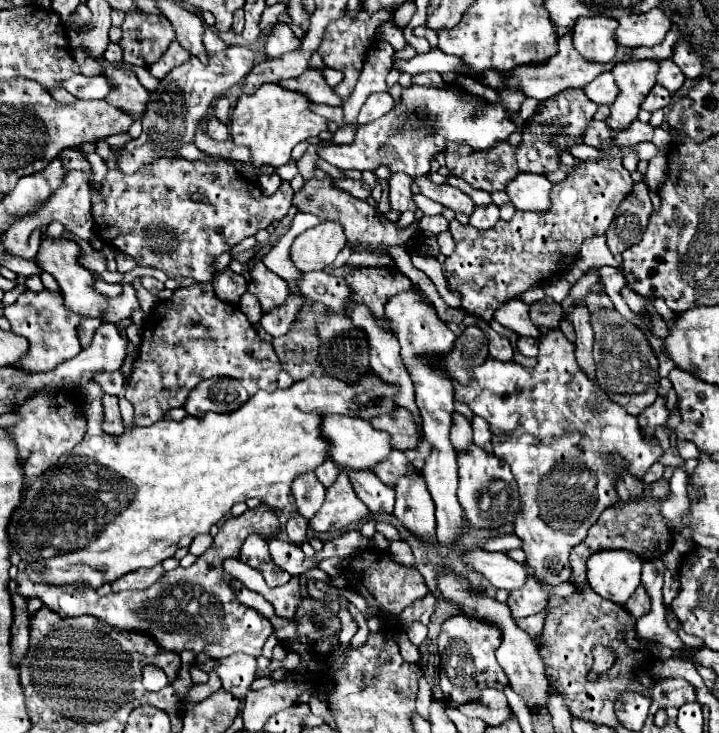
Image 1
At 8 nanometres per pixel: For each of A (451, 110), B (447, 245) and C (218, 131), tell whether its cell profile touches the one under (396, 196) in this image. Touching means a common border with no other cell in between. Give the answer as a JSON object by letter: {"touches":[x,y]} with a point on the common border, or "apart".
{"A":{"touches":[403,172]},"B":"apart","C":"apart"}

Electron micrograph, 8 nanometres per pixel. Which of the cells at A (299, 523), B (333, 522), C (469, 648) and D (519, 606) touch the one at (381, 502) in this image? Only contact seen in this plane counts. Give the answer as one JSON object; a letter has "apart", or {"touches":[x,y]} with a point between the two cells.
{"A":"apart","B":{"touches":[356,493]},"C":"apart","D":"apart"}

